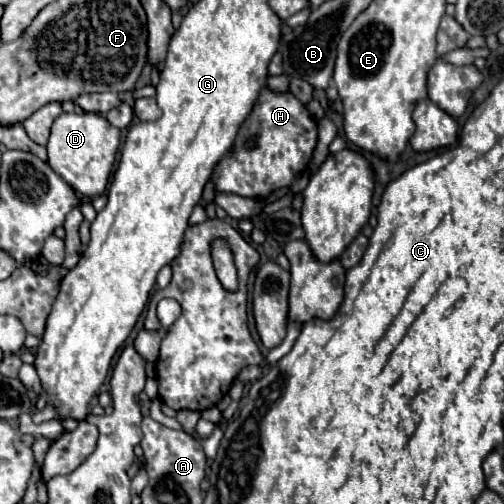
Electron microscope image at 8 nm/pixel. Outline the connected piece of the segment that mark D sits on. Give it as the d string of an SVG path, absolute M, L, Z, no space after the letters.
M62 113L52 125L52 133L46 145L48 163L80 195L96 197L106 191L118 145L120 145L120 131L114 125L110 125L104 117L98 117L94 113L84 115Z

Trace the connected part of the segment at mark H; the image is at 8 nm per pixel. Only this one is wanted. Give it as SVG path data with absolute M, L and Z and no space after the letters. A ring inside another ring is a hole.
M262 87L252 113L242 123L232 149L218 161L212 173L212 185L218 191L236 193L240 197L266 199L280 187L288 187L294 177L306 169L316 147L318 129L308 109L290 93L274 93ZM256 135L256 147L246 149L244 141Z

